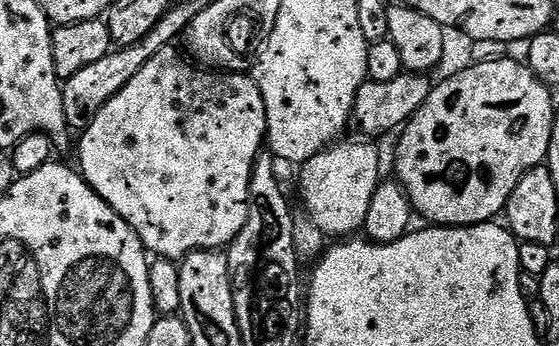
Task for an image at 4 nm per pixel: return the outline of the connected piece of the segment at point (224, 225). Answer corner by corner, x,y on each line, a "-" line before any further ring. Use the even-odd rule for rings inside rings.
170,47
158,51
146,65
140,66
129,80
118,88
117,94
93,116
92,121
86,124
80,134
82,137
79,172
85,182
137,232
150,254
157,253
153,255
180,262
182,257
194,253
197,249
224,250
233,244
239,231
243,231
243,223
247,223
249,218
249,184
253,174
253,164
262,156
263,146
267,141
267,111
263,107
263,95
249,73
228,71
204,73
201,70
204,68
190,63
184,56
181,58
175,50
176,48

